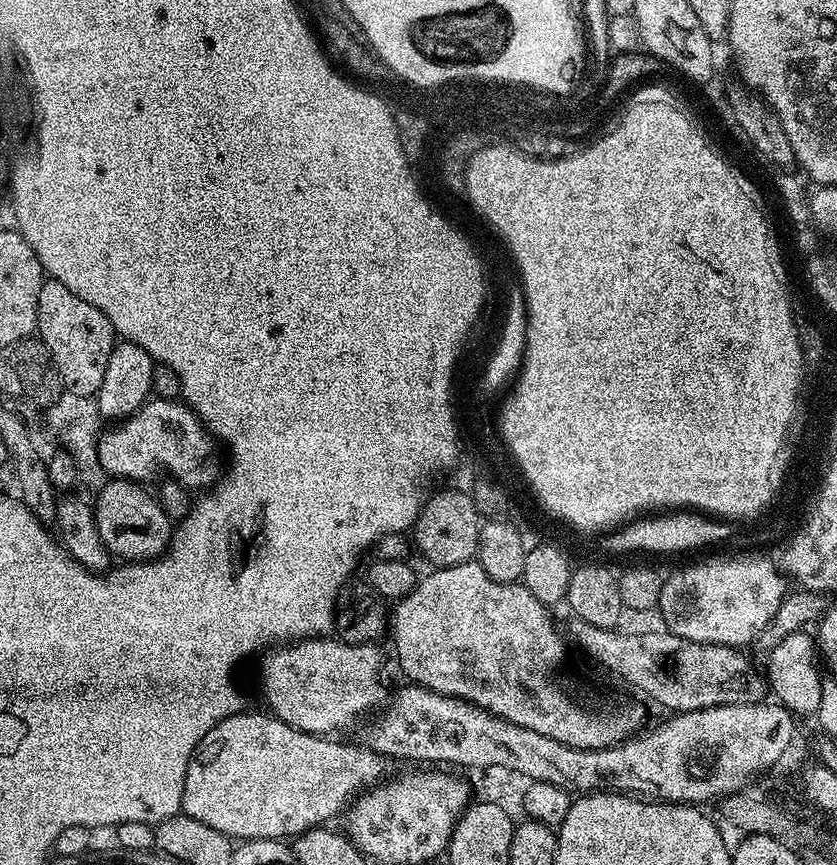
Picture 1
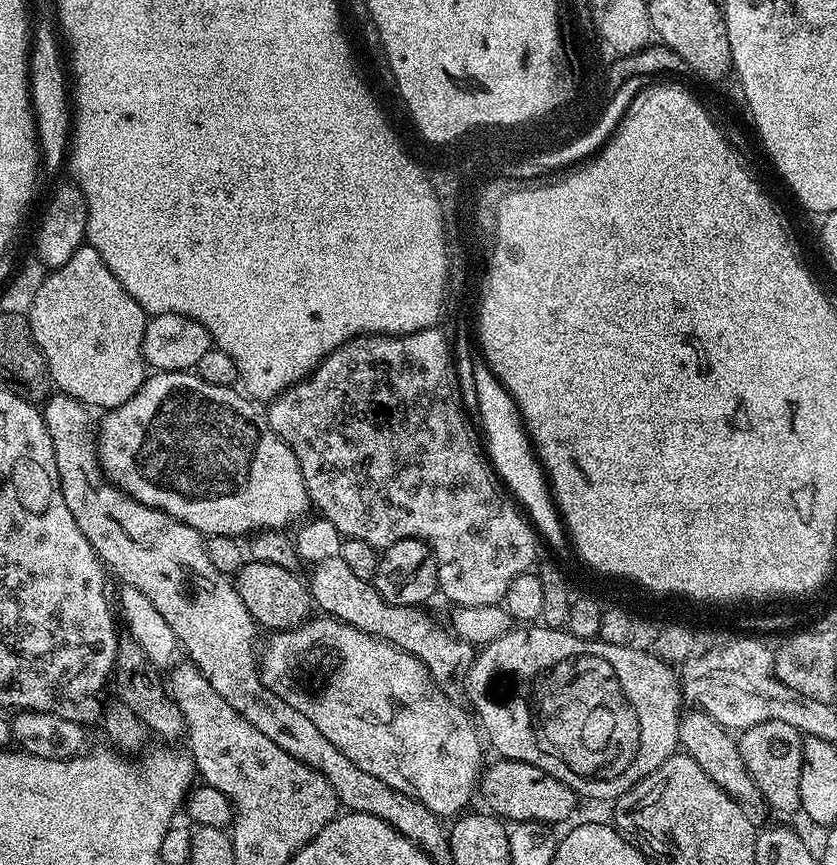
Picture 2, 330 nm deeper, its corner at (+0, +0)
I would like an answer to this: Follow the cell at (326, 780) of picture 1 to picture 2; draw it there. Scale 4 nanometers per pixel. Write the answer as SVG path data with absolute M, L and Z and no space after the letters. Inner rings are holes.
M496 758L493 761L489 768L487 765L483 769L478 788L482 796L484 792L484 800L489 804L487 807L505 821L539 820L549 826L556 826L559 820L564 820L572 811L577 811L577 793L567 788L558 778L538 770L538 766L503 758Z

